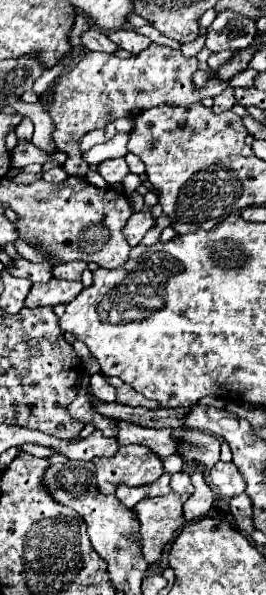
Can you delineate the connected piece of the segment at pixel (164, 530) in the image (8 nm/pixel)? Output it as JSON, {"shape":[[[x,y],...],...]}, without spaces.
{"shape":[[[170,492],[160,498],[146,498],[140,500],[138,506],[134,506],[134,516],[140,522],[140,546],[142,556],[148,564],[156,562],[162,554],[162,548],[178,528],[186,524],[182,518],[182,506],[188,500],[188,496],[178,496],[176,492]]]}

